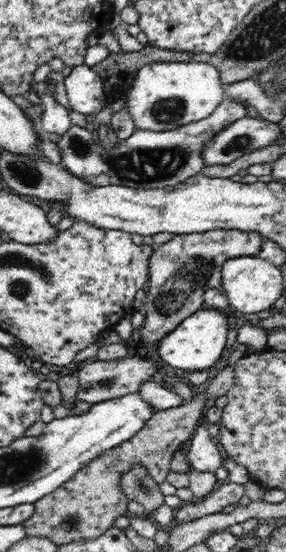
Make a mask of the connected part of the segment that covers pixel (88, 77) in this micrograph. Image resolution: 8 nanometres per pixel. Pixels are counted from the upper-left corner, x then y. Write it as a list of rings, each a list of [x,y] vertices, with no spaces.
[[[87,63],[72,69],[64,77],[69,100],[69,111],[77,111],[88,118],[99,113],[105,106],[104,83]]]

